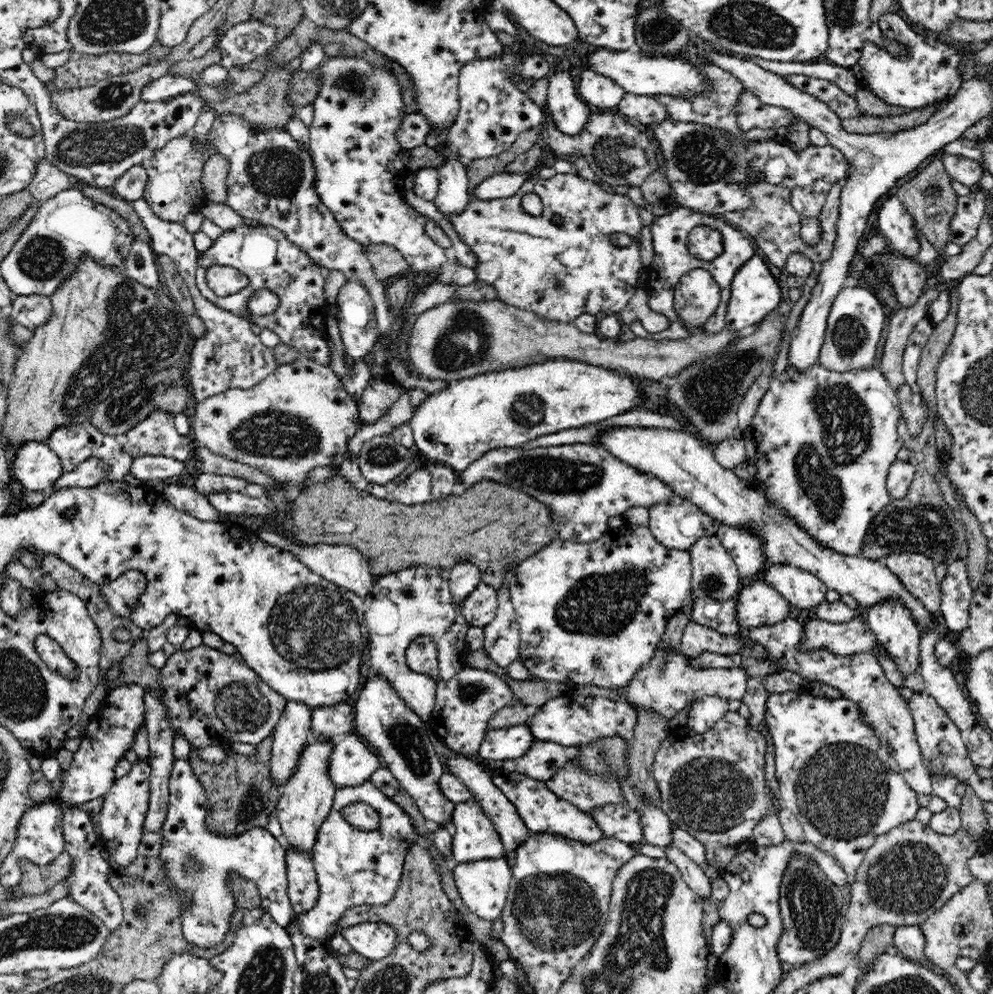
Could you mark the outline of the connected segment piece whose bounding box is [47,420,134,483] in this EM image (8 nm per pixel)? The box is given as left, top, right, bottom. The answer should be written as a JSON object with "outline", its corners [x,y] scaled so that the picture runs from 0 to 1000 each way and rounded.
{"outline":[[[90,423],[56,431],[50,437],[47,449],[60,460],[63,473],[66,475],[70,475],[76,469],[79,469],[79,466],[82,466],[89,460],[97,460],[103,463],[103,466],[109,468],[107,486],[123,484],[124,479],[130,475],[133,464],[135,463],[135,461],[124,454],[123,449],[117,445],[117,441],[103,437]]]}

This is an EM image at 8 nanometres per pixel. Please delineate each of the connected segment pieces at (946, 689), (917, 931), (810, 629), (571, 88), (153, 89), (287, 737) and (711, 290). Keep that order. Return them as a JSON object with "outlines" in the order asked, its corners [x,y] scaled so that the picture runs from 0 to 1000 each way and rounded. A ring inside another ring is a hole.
{"outlines":[[[[949,628],[941,629],[936,635],[927,636],[927,647],[925,648],[925,675],[931,681],[933,687],[933,695],[937,700],[944,704],[944,707],[953,715],[953,718],[964,728],[967,734],[978,733],[983,729],[983,723],[978,713],[978,704],[975,702],[968,682],[961,671],[950,671],[945,667],[943,659],[941,659],[941,648],[950,640]]],[[[903,932],[899,945],[899,957],[919,968],[938,970],[931,958],[932,944],[927,932]]],[[[867,616],[856,626],[837,627],[817,622],[809,631],[811,635],[805,648],[808,656],[831,652],[846,660],[858,660],[862,656],[885,654],[882,639],[876,634]]],[[[571,70],[554,76],[551,100],[556,121],[562,131],[573,137],[584,134],[598,112],[580,93],[580,85]]],[[[167,74],[143,88],[143,102],[149,104],[162,103],[187,94],[195,94],[197,90],[198,85],[195,81]]],[[[289,705],[275,734],[272,776],[281,795],[298,777],[304,754],[310,748],[315,714],[304,706]]],[[[709,271],[693,273],[680,288],[680,312],[685,324],[696,332],[706,333],[725,308],[722,284]]]]}

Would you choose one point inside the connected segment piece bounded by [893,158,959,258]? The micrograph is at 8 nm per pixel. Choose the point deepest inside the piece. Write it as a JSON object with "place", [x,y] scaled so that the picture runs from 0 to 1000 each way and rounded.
{"place":[936,199]}

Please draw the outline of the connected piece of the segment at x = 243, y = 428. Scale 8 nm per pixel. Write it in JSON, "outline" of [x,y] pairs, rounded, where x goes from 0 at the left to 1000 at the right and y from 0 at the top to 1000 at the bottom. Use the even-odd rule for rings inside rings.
{"outline":[[[303,359],[293,366],[281,367],[268,382],[254,390],[232,391],[195,405],[190,424],[193,426],[193,441],[198,448],[232,463],[251,467],[280,486],[295,485],[298,489],[309,489],[307,485],[312,473],[319,469],[340,473],[345,463],[354,461],[348,455],[351,443],[367,429],[361,414],[361,403],[352,400],[343,380],[331,368]]]}

